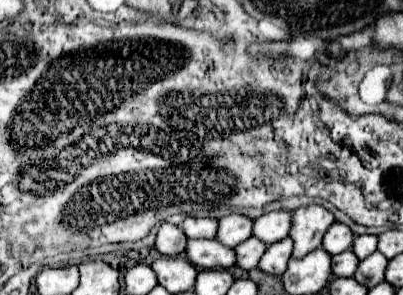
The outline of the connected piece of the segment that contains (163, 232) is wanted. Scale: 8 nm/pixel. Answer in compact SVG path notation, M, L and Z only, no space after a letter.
M162 223L156 235L156 243L154 247L158 249L158 253L166 255L166 257L178 257L184 253L186 249L186 235L182 233L180 227L170 225L170 223Z

